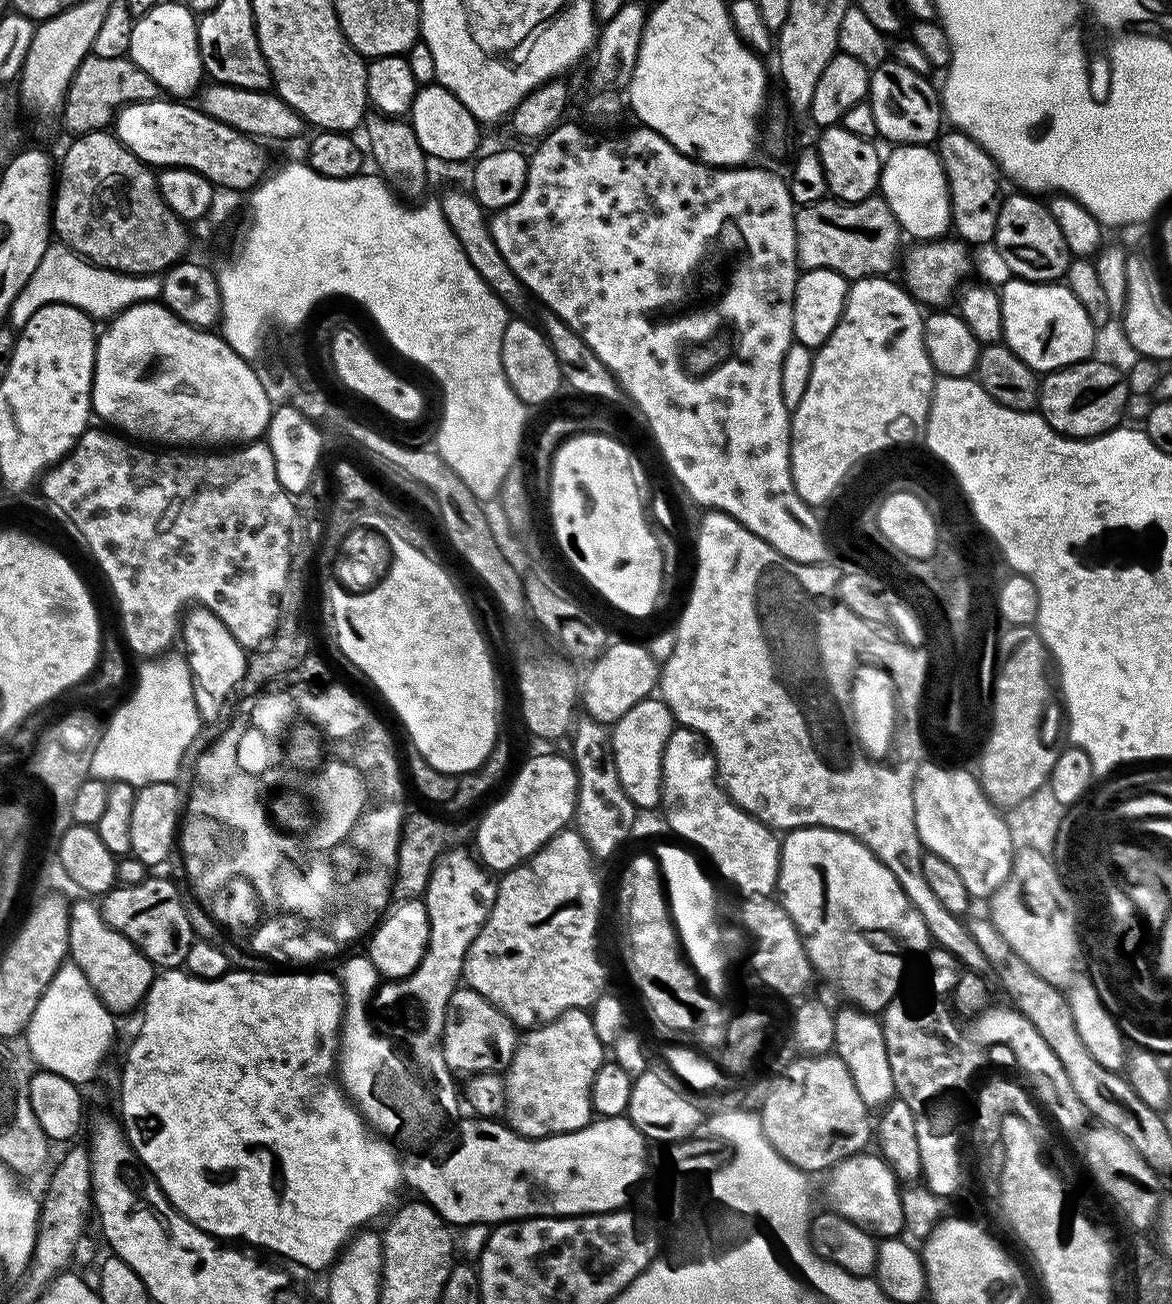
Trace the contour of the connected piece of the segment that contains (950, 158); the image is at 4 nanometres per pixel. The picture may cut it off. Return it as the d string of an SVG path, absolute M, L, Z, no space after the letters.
M959 130L945 131L939 137L935 149L940 155L946 174L948 197L952 203L951 227L957 232L955 235L968 246L991 245L995 238L995 226L1002 201L1002 193L1000 194L1002 173L996 167L996 160L983 146L974 142L974 138Z

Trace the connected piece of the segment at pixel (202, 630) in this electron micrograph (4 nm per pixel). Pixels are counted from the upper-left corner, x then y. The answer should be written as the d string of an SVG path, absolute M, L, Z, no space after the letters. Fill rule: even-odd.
M193 607L182 620L183 655L192 672L196 705L201 721L216 720L224 708L224 699L237 687L241 687L244 672L248 669L246 649L226 630L226 626L210 610ZM189 615L189 616L188 616Z

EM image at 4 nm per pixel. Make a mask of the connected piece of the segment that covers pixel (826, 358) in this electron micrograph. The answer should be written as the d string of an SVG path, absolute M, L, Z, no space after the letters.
M866 276L849 287L844 313L826 343L815 349L806 394L802 394L802 402L791 413L792 481L800 498L810 506L824 506L824 497L861 453L886 444L892 434L898 438L904 430L908 430L908 437L915 437L923 424L925 409L932 406L932 390L938 376L926 354L921 305L907 288L888 279L892 278Z

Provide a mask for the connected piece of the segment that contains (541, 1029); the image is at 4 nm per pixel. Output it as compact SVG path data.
M575 1008L562 1014L557 1020L539 1025L523 1033L517 1043L512 1061L503 1069L504 1099L506 1107L503 1119L513 1132L528 1136L531 1140L541 1140L543 1136L557 1136L574 1130L582 1130L592 1123L594 1113L590 1090L594 1074L603 1066L606 1059L606 1045L594 1034L594 1022L587 1011Z

